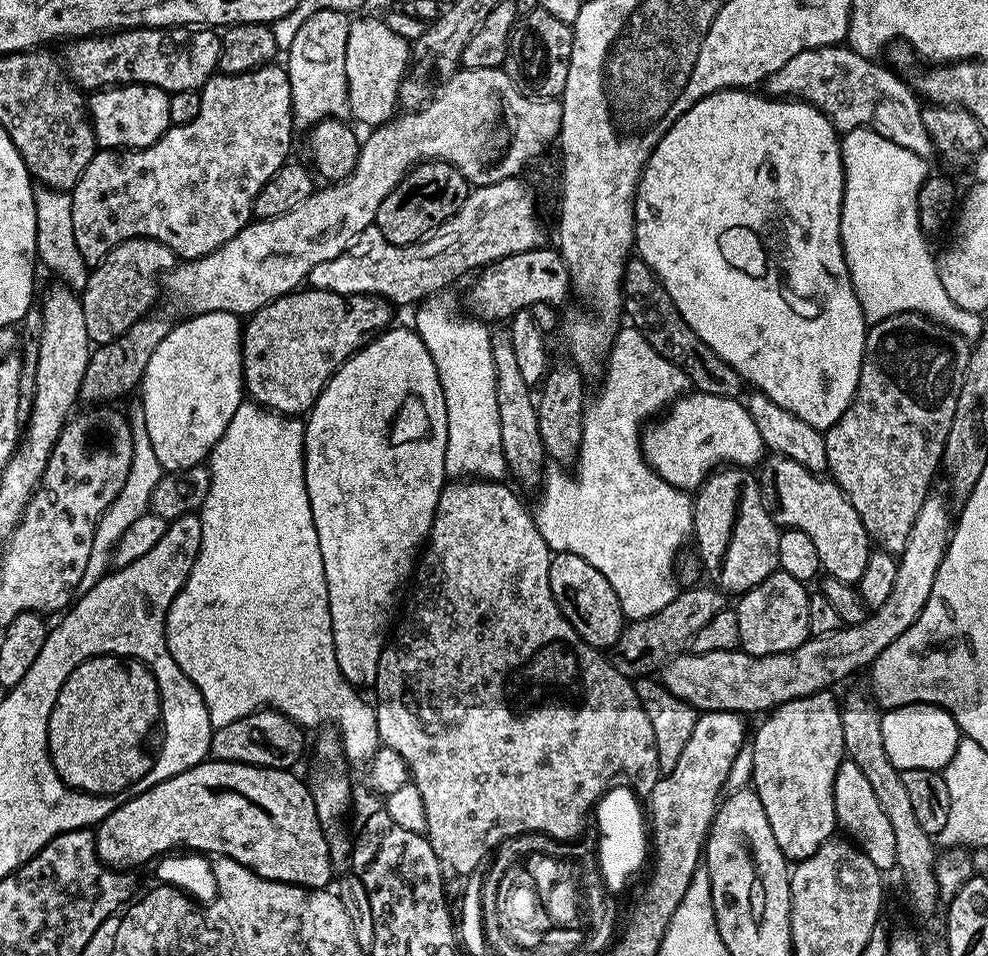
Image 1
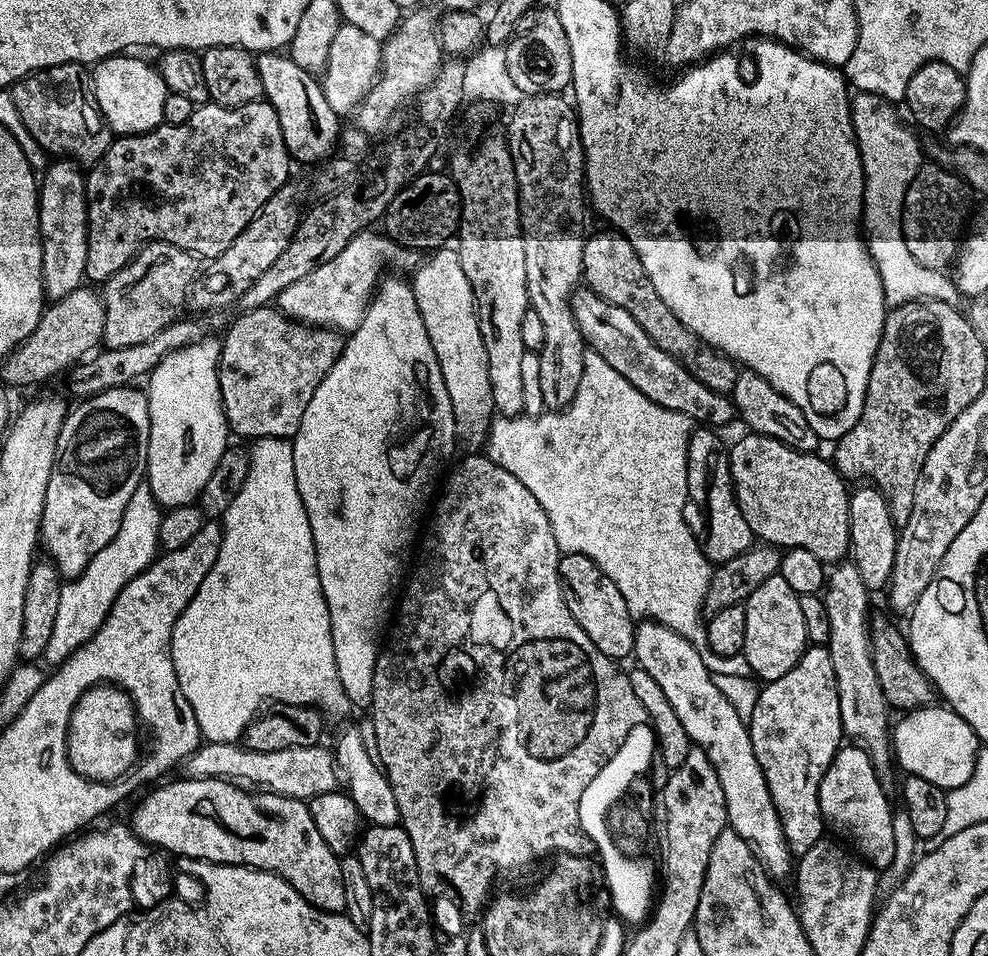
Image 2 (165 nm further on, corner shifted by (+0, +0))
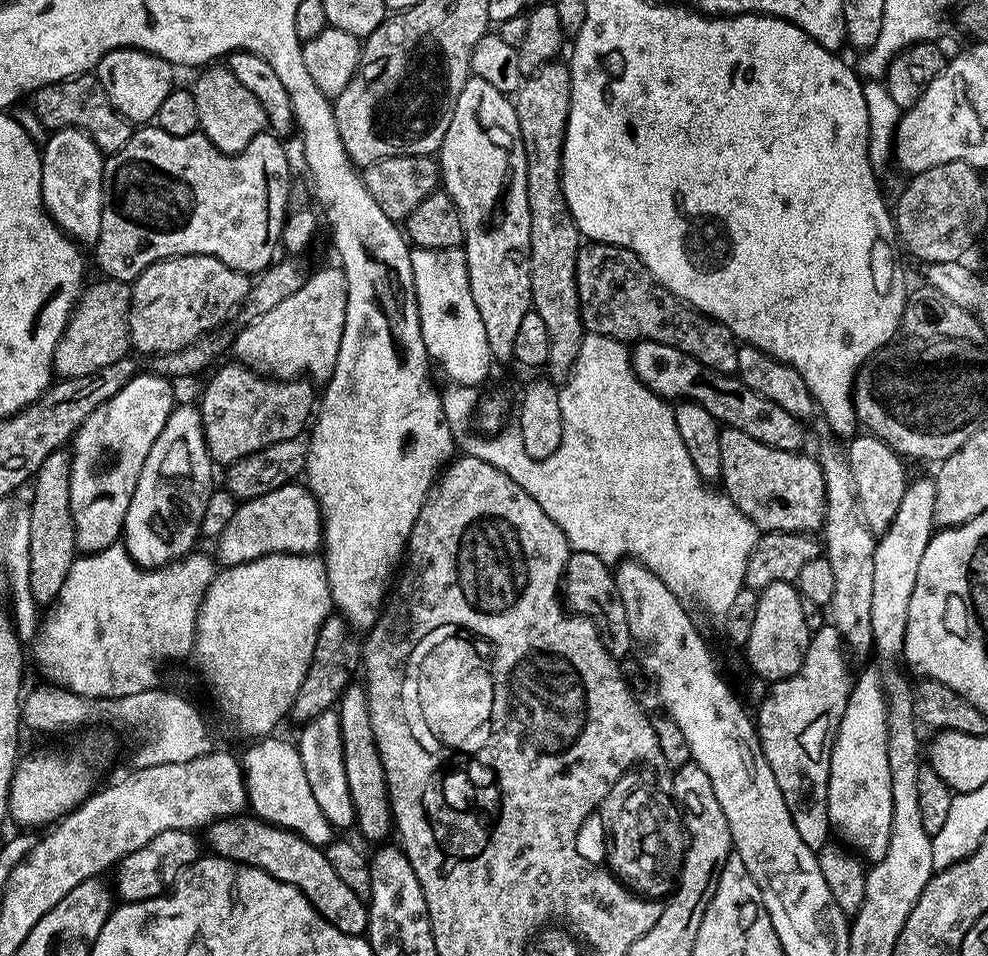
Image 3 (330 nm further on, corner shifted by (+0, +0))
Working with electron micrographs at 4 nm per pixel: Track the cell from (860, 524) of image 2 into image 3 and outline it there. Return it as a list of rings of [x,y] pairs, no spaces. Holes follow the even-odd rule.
[[[857,434],[851,437],[847,444],[846,459],[850,466],[850,474],[854,478],[856,501],[860,503],[860,517],[866,522],[868,529],[881,534],[894,521],[898,506],[901,505],[903,495],[906,494],[910,483],[910,476],[904,473],[905,461],[900,453],[879,436]]]

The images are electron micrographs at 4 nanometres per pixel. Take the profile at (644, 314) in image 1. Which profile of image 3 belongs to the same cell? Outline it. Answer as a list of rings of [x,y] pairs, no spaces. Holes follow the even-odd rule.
[[[595,242],[581,243],[576,255],[576,289],[580,303],[580,320],[584,323],[585,332],[606,334],[615,340],[635,342],[637,340],[653,340],[662,342],[666,346],[674,346],[674,350],[682,350],[682,354],[690,354],[702,366],[715,372],[736,372],[738,366],[738,350],[741,345],[736,335],[722,322],[712,316],[705,316],[696,308],[685,304],[666,286],[662,286],[650,274],[650,270],[640,261],[640,256],[629,248],[614,246],[613,244],[598,244]]]

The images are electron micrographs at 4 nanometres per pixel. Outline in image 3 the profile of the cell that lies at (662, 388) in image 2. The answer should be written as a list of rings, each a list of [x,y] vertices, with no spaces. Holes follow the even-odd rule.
[[[637,340],[631,345],[630,359],[634,374],[651,392],[663,396],[669,402],[693,400],[698,406],[710,410],[721,425],[742,430],[742,434],[750,434],[758,442],[766,446],[774,446],[787,452],[801,451],[804,444],[805,425],[794,419],[782,406],[774,406],[764,396],[740,381],[739,375],[726,372],[715,372],[702,362],[690,358],[690,354],[682,354],[682,350],[674,350],[674,346],[666,346],[653,340]]]

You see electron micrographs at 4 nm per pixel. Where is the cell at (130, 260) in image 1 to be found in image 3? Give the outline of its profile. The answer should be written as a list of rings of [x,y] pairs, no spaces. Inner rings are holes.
[[[171,256],[142,270],[140,277],[131,281],[130,287],[132,301],[128,307],[128,339],[131,347],[143,354],[159,354],[182,350],[199,336],[219,329],[223,325],[220,323],[247,300],[250,280],[245,273],[226,266],[226,262],[213,256]]]

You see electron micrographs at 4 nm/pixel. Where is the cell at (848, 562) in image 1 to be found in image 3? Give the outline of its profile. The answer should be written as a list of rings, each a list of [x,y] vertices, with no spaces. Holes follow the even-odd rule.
[[[721,427],[718,446],[722,450],[722,470],[720,480],[723,491],[756,524],[757,529],[764,532],[806,532],[815,533],[824,527],[824,515],[828,509],[826,500],[826,482],[820,469],[819,459],[815,455],[804,456],[803,451],[787,452],[774,446],[766,446],[750,434],[742,434],[742,430]]]

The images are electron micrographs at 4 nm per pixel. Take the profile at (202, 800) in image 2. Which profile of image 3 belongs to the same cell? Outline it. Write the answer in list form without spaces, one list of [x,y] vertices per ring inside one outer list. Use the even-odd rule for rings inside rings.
[[[241,814],[226,820],[215,820],[214,823],[207,825],[207,832],[207,847],[209,844],[212,847],[209,849],[215,855],[222,856],[225,860],[237,860],[240,864],[249,864],[255,868],[260,868],[266,874],[294,886],[311,902],[316,913],[322,918],[326,918],[326,922],[330,922],[330,926],[342,930],[342,934],[364,936],[367,933],[368,905],[366,901],[354,894],[354,890],[350,890],[350,886],[346,886],[346,882],[342,882],[342,878],[338,878],[338,874],[334,874],[334,866],[330,866],[328,853],[325,849],[315,848],[310,842],[301,838],[299,834],[291,832],[289,828],[280,828],[276,824],[268,824],[264,820],[256,819],[251,814]]]

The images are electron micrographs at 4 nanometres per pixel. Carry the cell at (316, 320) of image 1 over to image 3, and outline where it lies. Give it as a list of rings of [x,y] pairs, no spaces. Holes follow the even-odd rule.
[[[221,363],[207,377],[208,385],[198,401],[204,441],[213,461],[221,466],[238,462],[274,442],[286,442],[301,435],[309,427],[318,404],[318,392],[312,389],[311,379],[259,380],[256,377],[259,375],[249,365],[231,363]]]

